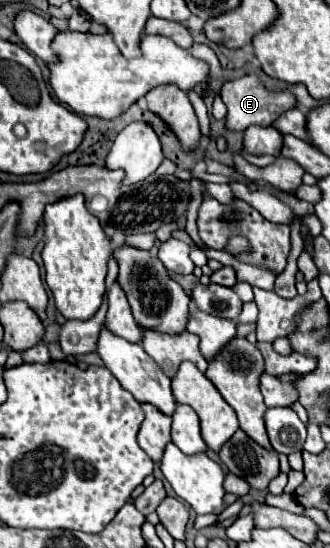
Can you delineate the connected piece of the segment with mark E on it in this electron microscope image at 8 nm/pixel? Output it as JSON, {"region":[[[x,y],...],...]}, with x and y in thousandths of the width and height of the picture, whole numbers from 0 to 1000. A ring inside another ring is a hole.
{"region":[[[745,137],[709,148],[691,148],[673,155],[673,184],[691,195],[685,206],[685,235],[691,239],[745,239],[758,228],[788,228],[788,232],[812,232],[848,206],[861,206],[867,199],[885,199],[897,192],[891,173],[879,173],[873,166],[806,166],[776,137]]]}

